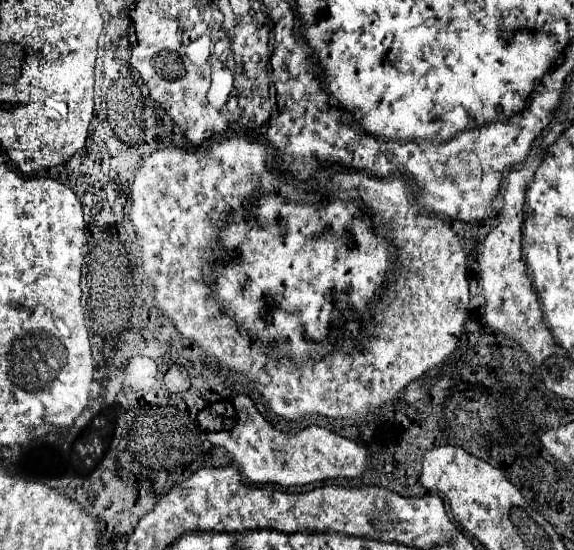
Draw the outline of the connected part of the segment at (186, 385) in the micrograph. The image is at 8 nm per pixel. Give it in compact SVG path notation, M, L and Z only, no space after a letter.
M173 365L167 373L165 373L165 387L169 393L182 393L187 391L191 386L189 375L183 367Z

